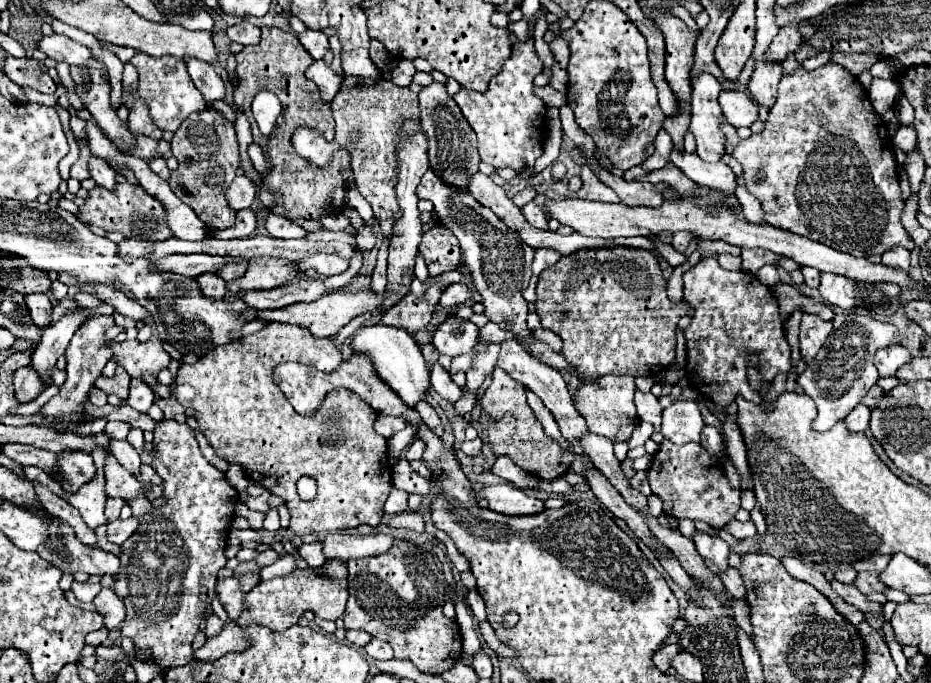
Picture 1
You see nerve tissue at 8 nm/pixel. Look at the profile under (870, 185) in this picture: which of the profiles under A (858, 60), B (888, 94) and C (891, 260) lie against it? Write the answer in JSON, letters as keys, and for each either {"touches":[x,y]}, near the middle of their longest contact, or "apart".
{"A":{"touches":[844,68]},"B":{"touches":[874,109]},"C":{"touches":[896,247]}}

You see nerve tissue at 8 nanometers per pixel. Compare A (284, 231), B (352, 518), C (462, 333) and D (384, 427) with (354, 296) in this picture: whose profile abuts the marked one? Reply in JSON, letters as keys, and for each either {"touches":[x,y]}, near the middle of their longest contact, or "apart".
{"A":"apart","B":{"touches":[279,322]},"C":"apart","D":"apart"}

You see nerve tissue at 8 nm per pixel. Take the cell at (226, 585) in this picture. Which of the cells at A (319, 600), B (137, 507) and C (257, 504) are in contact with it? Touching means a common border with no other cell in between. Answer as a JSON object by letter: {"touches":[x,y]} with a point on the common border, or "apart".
{"A":{"touches":[242,607]},"B":"apart","C":"apart"}

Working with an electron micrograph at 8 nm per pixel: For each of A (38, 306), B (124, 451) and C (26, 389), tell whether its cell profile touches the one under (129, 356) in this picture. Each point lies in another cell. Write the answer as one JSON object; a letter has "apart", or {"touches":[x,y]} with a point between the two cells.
{"A":"apart","B":"apart","C":"apart"}

